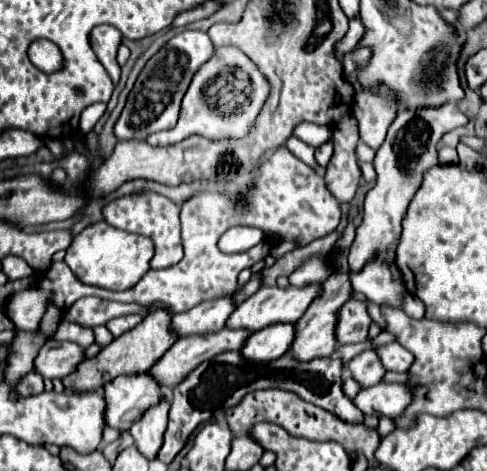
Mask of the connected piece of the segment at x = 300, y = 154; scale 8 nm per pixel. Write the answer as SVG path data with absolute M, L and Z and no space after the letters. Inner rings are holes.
M295 136L287 142L287 148L289 148L289 152L291 152L291 154L295 154L295 156L297 156L299 160L303 160L307 166L311 166L311 168L319 170L319 166L315 164L315 158L313 158L315 148L311 148L309 144L305 144L303 140L299 140L299 138L295 138Z

